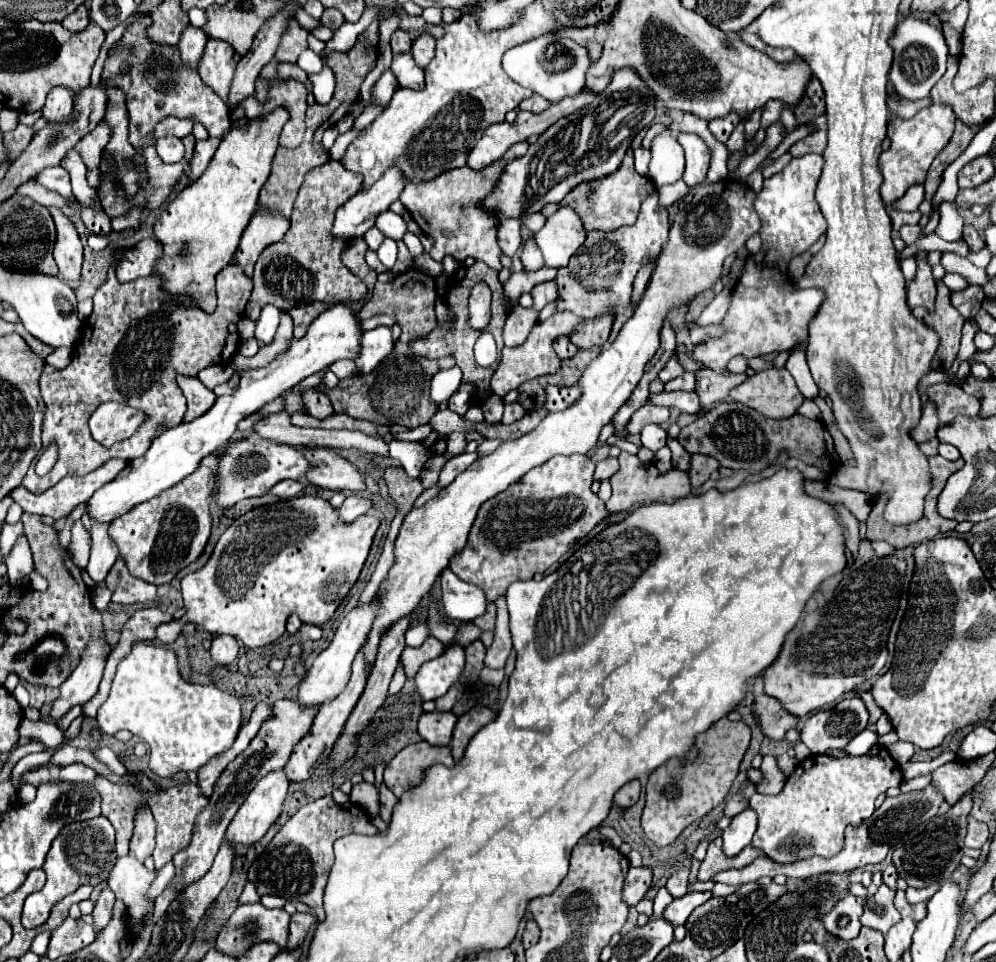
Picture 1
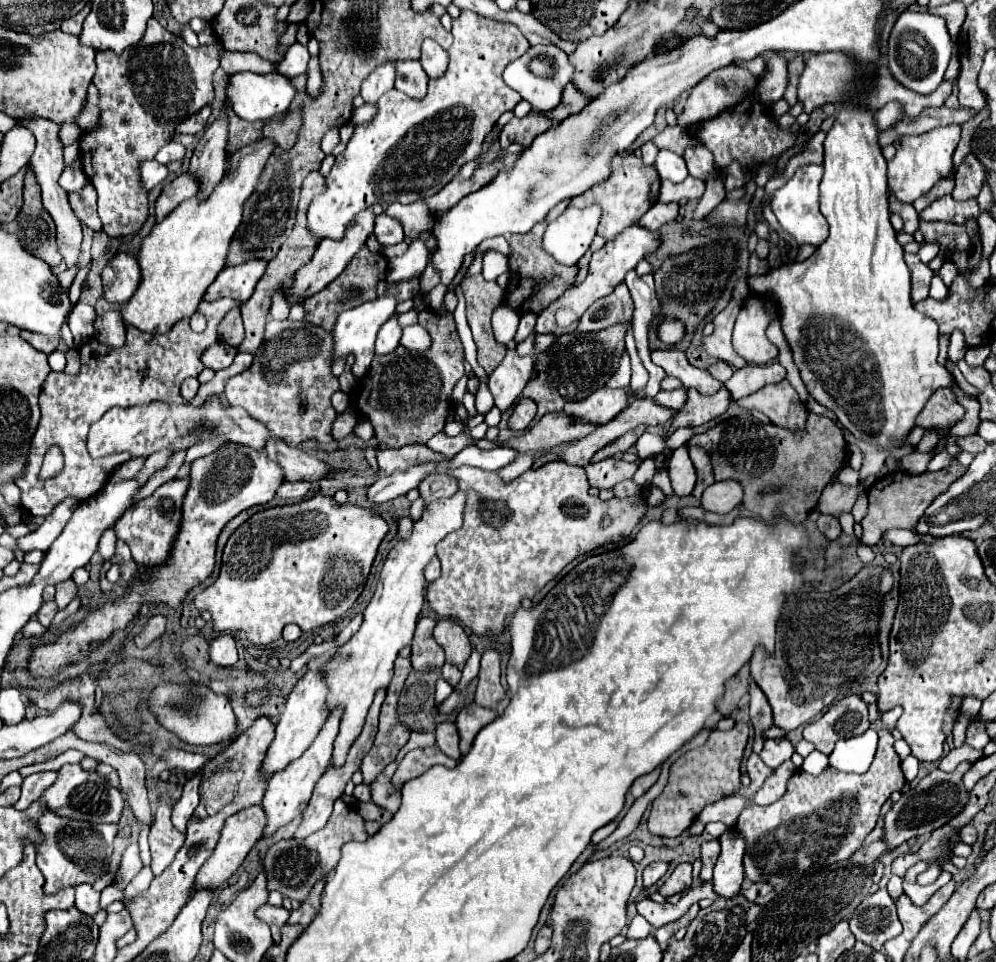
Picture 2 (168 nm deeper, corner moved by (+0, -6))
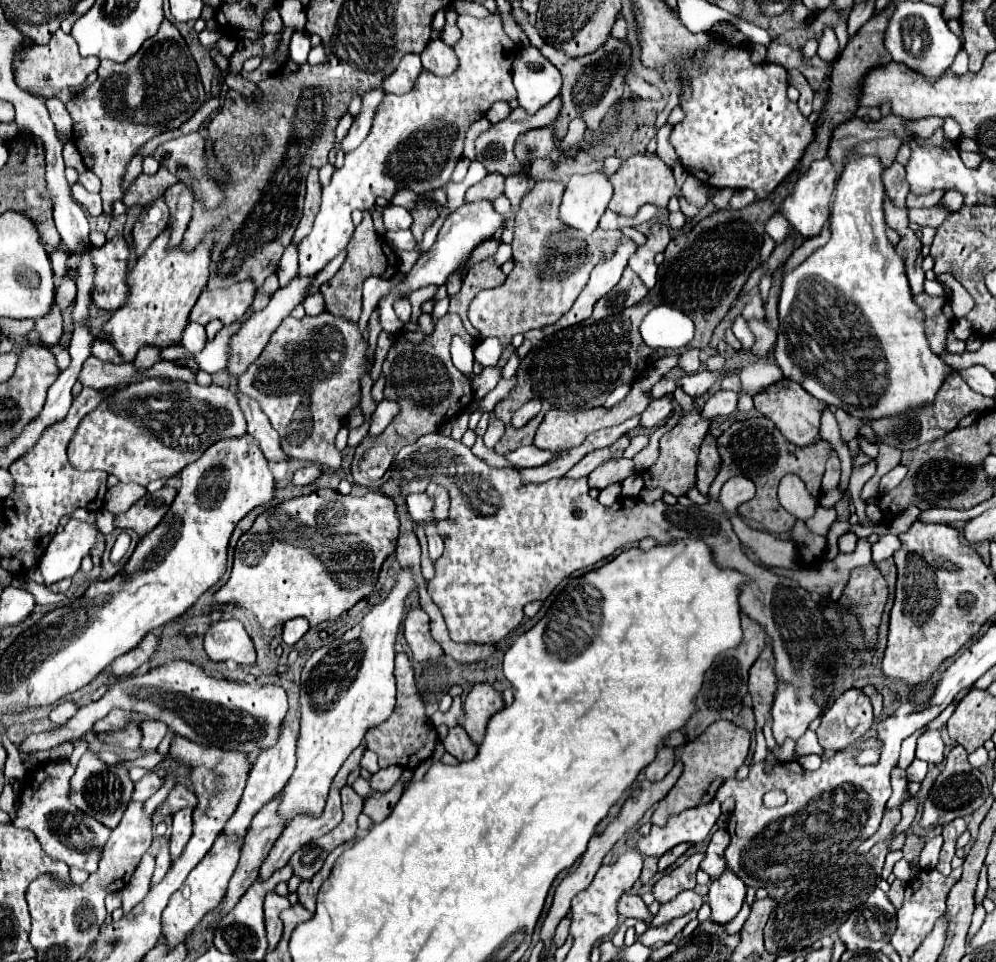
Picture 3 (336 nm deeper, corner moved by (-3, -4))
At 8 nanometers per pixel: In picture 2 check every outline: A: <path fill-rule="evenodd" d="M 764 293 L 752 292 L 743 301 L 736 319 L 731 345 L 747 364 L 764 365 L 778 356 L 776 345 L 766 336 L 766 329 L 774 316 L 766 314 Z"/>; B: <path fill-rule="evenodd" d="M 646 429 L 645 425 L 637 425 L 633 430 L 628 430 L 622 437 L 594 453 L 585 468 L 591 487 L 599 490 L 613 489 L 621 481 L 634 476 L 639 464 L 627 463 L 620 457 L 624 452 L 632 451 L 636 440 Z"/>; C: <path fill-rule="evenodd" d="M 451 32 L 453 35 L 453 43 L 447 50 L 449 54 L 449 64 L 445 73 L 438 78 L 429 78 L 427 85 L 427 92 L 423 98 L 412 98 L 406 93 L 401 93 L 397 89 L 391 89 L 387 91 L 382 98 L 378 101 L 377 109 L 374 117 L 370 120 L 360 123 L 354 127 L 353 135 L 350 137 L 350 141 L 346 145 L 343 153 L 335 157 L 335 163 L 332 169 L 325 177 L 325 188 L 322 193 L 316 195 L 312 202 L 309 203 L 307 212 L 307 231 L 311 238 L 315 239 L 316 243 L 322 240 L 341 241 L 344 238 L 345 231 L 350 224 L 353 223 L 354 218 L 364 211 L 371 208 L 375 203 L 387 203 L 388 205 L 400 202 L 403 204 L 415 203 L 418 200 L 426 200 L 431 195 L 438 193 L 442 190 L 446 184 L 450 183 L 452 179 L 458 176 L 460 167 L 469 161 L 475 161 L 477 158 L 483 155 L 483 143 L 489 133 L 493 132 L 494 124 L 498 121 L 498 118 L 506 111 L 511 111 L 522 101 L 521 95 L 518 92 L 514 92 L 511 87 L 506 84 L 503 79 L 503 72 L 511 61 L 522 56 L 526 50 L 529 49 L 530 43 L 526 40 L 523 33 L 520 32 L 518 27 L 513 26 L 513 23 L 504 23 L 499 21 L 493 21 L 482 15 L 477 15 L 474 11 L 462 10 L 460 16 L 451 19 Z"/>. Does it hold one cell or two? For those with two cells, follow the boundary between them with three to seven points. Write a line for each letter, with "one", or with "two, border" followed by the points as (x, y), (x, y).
A: one
B: two, border (619, 457), (607, 457), (590, 463)
C: one

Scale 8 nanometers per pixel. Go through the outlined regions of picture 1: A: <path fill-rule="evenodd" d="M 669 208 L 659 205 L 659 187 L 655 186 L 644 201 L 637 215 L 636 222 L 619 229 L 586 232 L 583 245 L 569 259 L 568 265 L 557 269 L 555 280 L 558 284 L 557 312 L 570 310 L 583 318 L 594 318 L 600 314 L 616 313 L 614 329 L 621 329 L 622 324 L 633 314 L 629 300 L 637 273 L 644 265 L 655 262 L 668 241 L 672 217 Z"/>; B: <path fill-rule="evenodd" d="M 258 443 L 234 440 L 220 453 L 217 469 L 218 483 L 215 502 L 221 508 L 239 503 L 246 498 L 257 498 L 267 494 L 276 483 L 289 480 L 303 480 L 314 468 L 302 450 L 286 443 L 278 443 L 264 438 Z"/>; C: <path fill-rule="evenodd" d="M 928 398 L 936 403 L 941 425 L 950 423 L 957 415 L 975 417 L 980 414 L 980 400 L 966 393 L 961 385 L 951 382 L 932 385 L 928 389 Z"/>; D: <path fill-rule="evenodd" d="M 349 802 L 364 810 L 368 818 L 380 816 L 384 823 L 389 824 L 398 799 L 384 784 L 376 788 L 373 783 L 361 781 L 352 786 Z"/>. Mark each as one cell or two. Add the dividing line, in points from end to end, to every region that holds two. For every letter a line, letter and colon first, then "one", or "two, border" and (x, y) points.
A: one
B: one
C: one
D: two, border (379, 788), (379, 802), (379, 815)

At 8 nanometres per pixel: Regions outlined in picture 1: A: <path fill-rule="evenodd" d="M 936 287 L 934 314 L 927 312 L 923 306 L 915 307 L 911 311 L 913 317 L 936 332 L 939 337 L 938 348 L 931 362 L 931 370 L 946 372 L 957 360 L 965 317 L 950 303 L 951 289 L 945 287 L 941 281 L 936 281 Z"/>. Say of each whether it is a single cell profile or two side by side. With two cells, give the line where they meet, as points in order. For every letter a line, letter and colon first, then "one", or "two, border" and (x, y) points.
A: one

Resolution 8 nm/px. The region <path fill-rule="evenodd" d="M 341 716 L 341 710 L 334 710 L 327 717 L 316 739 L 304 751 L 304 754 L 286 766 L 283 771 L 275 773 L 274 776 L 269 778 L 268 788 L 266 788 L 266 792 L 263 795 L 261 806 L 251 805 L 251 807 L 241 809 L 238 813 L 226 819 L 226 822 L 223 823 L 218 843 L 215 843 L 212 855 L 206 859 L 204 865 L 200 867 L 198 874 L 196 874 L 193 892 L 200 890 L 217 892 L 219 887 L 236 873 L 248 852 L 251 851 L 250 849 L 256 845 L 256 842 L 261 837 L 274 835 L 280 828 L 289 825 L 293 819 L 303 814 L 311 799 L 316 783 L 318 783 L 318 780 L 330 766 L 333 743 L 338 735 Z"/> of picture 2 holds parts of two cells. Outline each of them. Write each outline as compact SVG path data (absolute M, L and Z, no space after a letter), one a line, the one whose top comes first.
M334 710L327 717L316 739L304 751L304 754L286 766L283 771L275 773L274 776L269 778L268 788L266 788L261 802L262 810L264 810L266 816L266 825L263 827L262 832L263 837L274 835L276 831L279 831L285 825L289 825L293 819L301 816L306 810L316 783L330 766L333 743L338 735L341 716L341 710Z
M251 805L251 807L241 809L235 815L226 819L223 823L218 843L215 843L212 855L200 867L198 874L193 883L193 892L200 890L209 890L217 892L219 887L227 880L231 879L232 875L242 865L244 858L251 851L256 842L263 837L263 827L266 825L266 816L261 806Z

